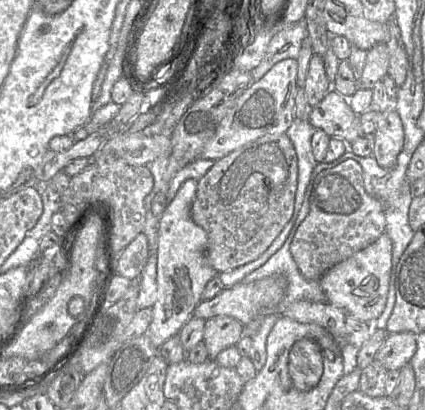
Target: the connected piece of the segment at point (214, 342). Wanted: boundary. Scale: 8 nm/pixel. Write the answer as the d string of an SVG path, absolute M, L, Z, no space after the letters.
M219 315L206 320L204 338L209 358L216 356L229 346L236 345L243 335L244 325L231 316Z

